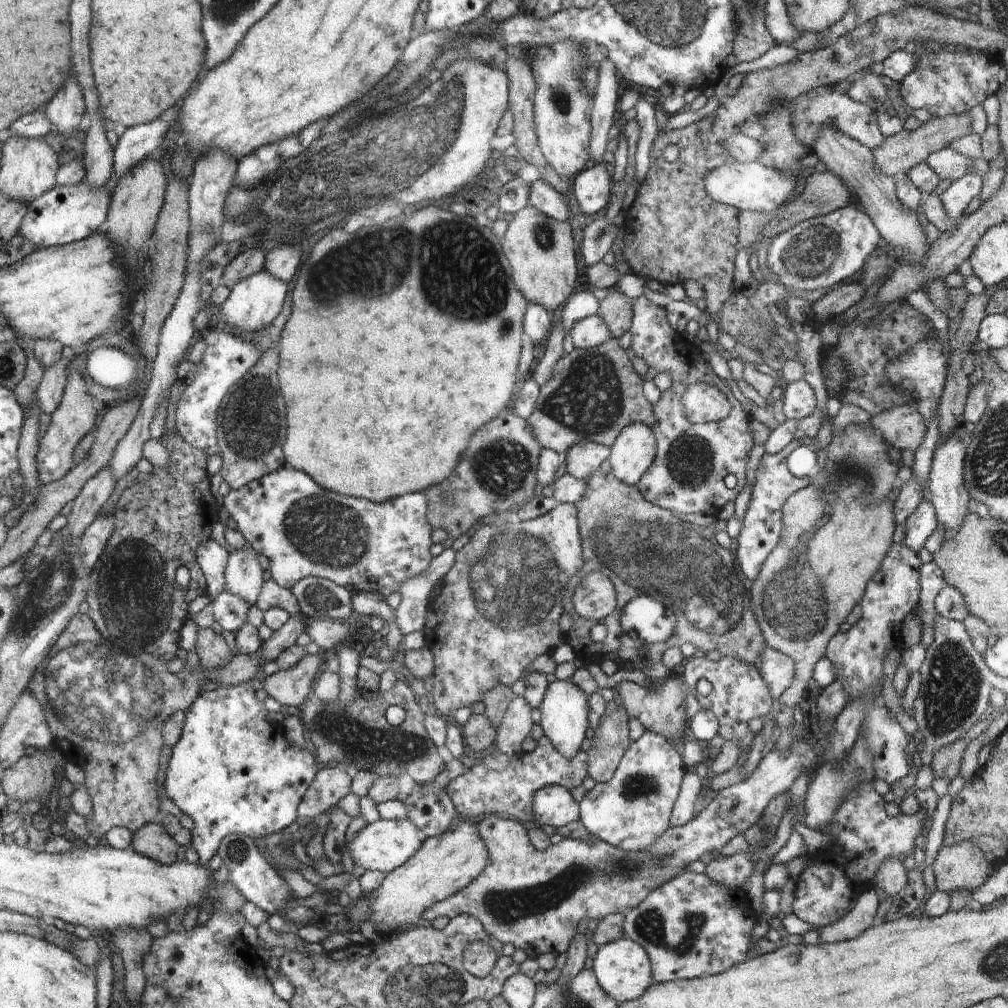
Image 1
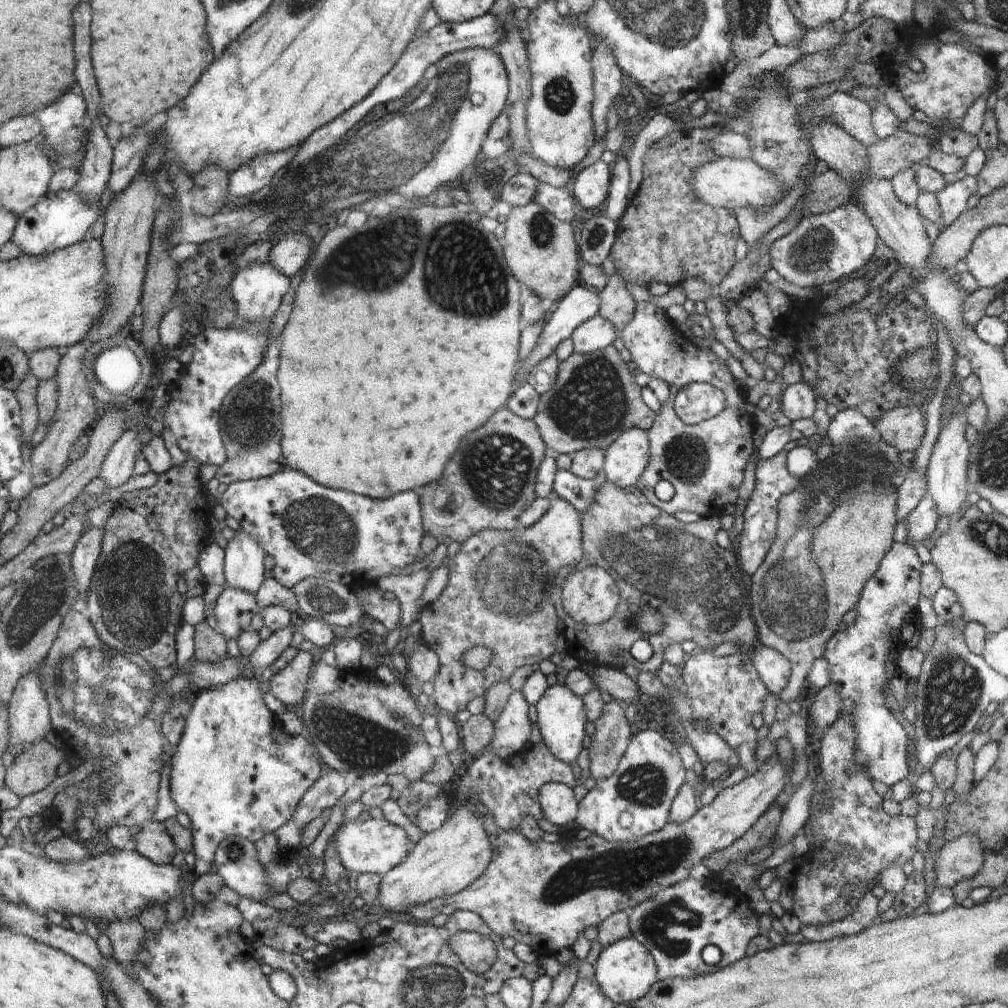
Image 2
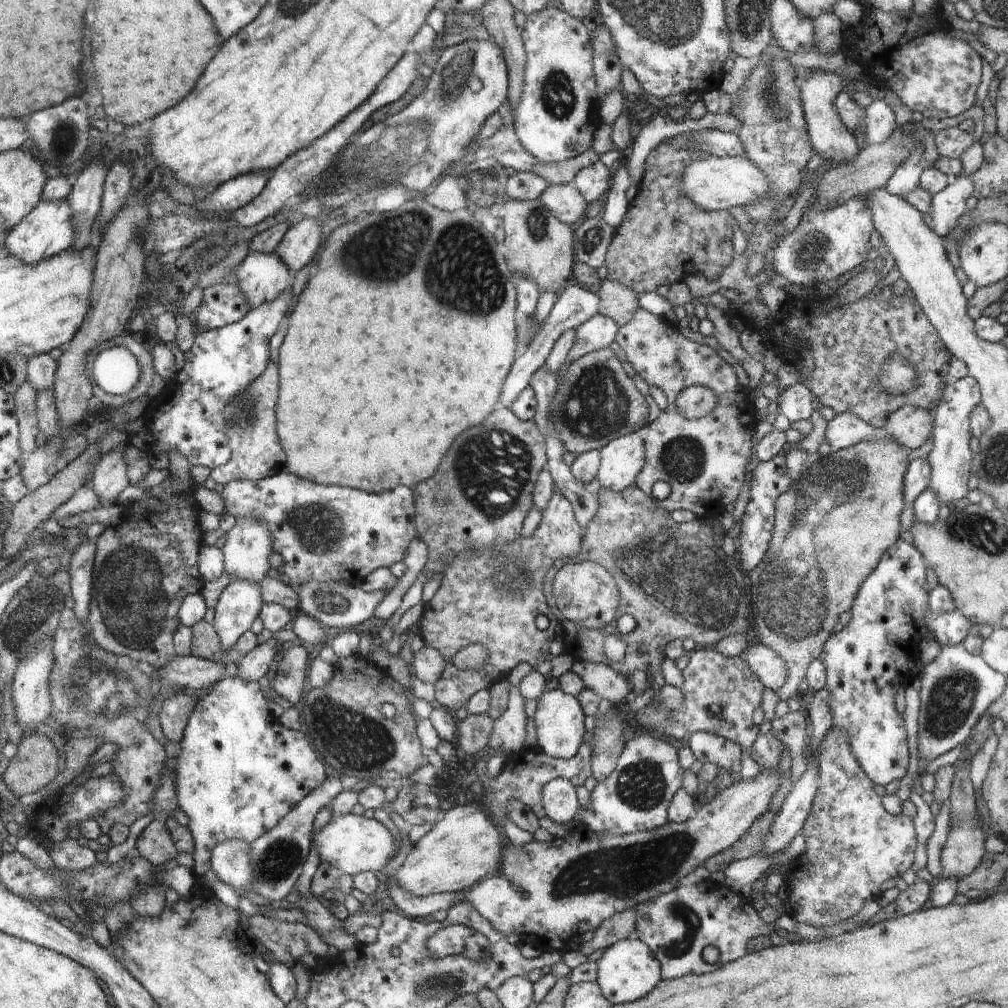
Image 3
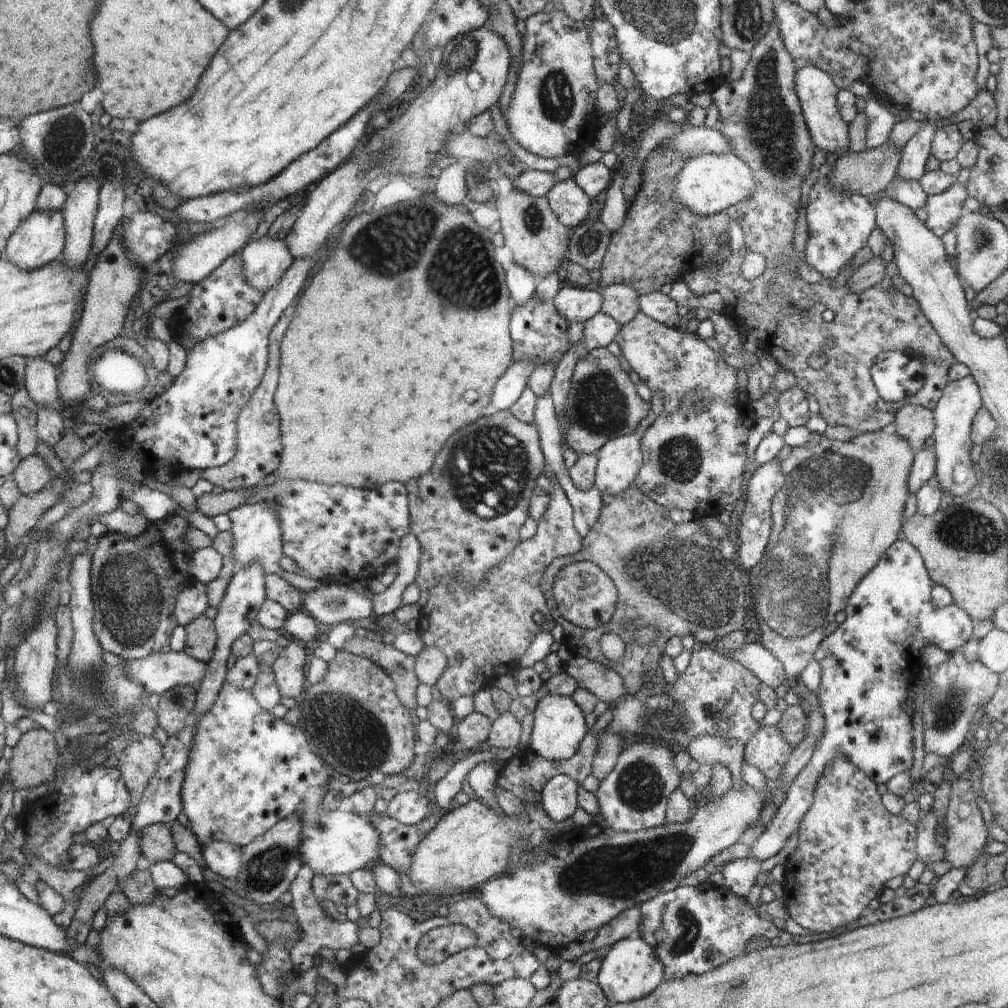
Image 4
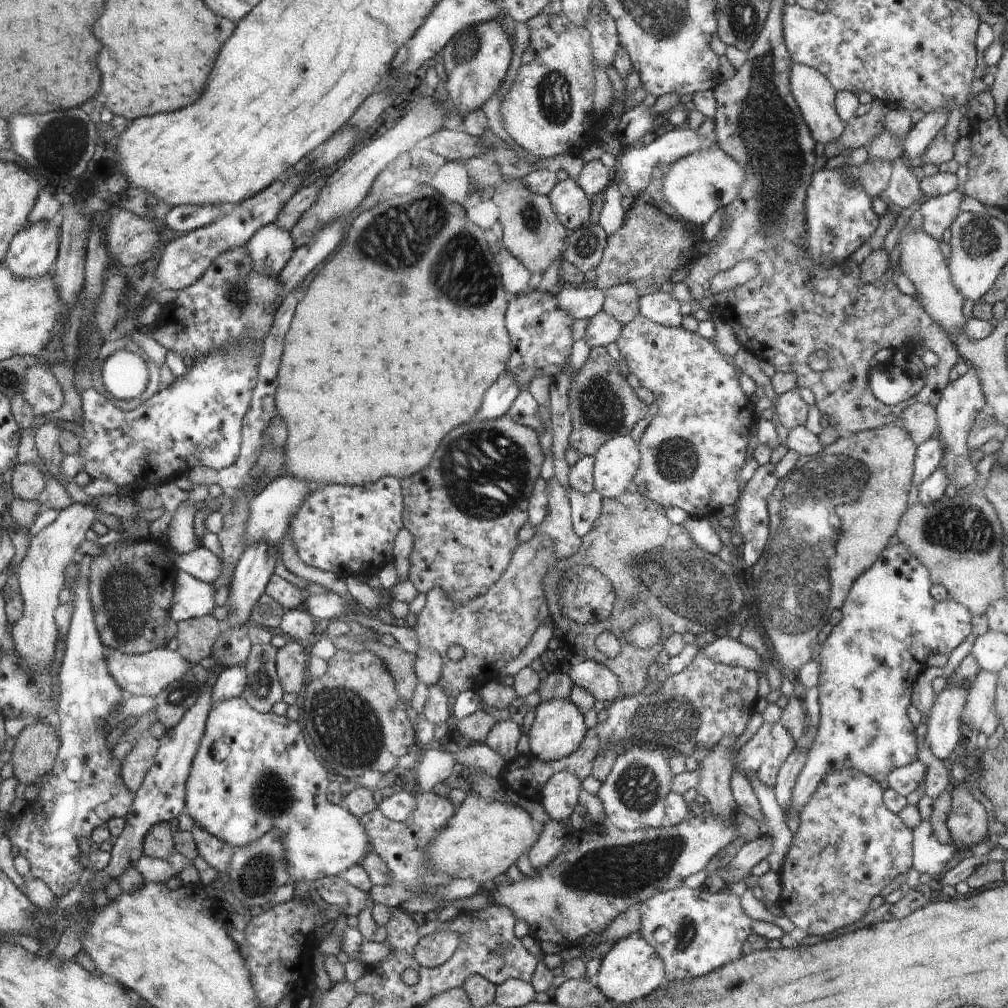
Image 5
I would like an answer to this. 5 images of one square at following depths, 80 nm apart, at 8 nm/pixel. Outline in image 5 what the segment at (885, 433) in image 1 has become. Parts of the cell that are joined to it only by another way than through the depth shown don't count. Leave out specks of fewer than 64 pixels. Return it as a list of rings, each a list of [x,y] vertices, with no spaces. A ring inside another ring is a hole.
[[[924,403],[907,406],[899,423],[904,425],[905,431],[917,445],[931,439],[939,426],[936,408]]]

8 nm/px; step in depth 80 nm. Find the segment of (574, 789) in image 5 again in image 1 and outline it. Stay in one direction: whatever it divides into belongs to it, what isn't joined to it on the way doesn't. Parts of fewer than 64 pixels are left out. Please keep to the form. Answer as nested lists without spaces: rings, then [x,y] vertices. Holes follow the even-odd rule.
[[[546,785],[532,796],[532,820],[527,823],[566,826],[572,820],[578,820],[578,804],[574,802],[570,790],[563,785]]]

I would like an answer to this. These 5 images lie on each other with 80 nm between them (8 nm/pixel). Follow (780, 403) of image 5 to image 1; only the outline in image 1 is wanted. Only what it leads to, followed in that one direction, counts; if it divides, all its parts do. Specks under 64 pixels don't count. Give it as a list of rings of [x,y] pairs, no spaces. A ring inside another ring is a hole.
[[[794,381],[783,393],[782,414],[787,419],[803,419],[817,407],[816,393],[808,381]]]

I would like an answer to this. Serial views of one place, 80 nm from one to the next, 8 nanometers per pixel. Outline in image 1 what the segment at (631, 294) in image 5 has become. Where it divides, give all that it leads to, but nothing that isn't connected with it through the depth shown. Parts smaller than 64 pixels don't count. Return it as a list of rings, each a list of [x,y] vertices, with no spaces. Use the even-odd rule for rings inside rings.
[[[612,293],[599,301],[597,315],[609,328],[610,336],[619,339],[631,328],[633,317],[632,300]]]

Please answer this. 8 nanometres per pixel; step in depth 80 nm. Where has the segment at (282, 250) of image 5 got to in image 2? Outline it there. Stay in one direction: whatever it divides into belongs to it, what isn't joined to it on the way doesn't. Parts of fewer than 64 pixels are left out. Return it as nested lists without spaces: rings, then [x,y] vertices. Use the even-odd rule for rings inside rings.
[[[270,262],[236,272],[227,287],[231,292],[237,313],[236,324],[254,325],[257,323],[262,325],[262,322],[268,322],[276,314],[276,310],[280,308],[282,298],[288,292],[289,286],[290,279]]]

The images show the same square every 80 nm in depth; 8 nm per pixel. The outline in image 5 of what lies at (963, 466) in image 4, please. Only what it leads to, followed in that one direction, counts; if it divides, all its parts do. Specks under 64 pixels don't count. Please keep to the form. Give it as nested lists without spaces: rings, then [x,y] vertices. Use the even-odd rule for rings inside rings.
[[[970,370],[951,382],[950,388],[945,388],[940,402],[935,406],[937,412],[939,439],[943,446],[942,458],[939,466],[943,468],[948,484],[954,484],[957,490],[970,486],[976,478],[977,472],[970,459],[971,450],[967,440],[976,415],[987,404],[985,394],[982,392],[978,373]]]

